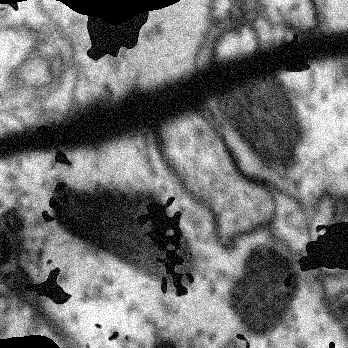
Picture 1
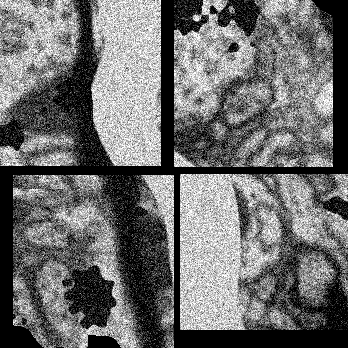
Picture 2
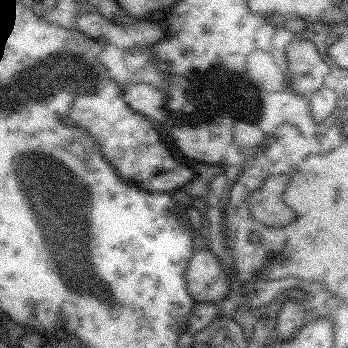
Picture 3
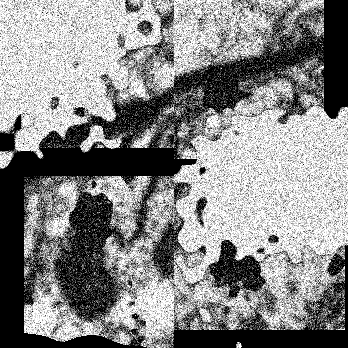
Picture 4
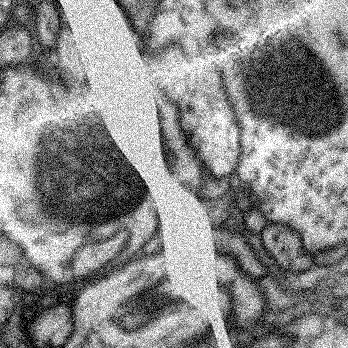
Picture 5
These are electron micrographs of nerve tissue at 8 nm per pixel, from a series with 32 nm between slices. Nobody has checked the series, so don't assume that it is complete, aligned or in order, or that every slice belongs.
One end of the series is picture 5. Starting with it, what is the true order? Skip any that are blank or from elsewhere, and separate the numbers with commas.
5, 2, 4, 1, 3

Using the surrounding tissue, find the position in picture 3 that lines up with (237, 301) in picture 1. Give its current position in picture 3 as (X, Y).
(0, 105)

